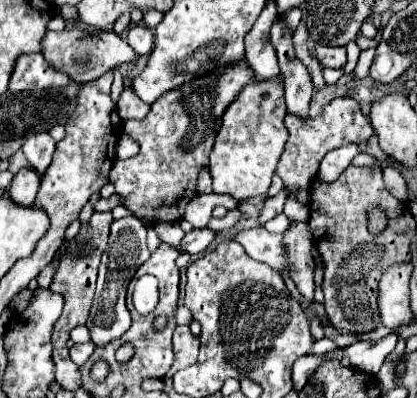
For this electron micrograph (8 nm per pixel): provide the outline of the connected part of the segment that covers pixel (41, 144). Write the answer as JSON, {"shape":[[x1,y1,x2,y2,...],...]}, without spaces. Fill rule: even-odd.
{"shape":[[36,133,36,135,28,137,22,145,26,159,40,173,44,173,48,169,54,149,56,149,56,141,50,137,50,133]]}

